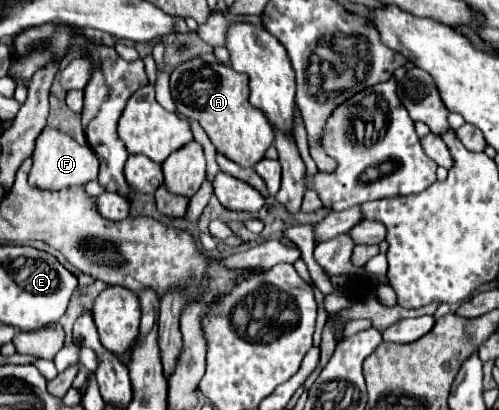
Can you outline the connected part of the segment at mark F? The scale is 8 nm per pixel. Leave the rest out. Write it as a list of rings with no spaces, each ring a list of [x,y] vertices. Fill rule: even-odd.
[[[48,125],[42,129],[42,133],[36,139],[36,147],[32,151],[32,169],[28,175],[28,183],[32,187],[54,191],[72,185],[86,185],[96,177],[98,177],[98,159],[88,145],[76,143],[76,139],[72,139],[68,133],[60,129]]]

